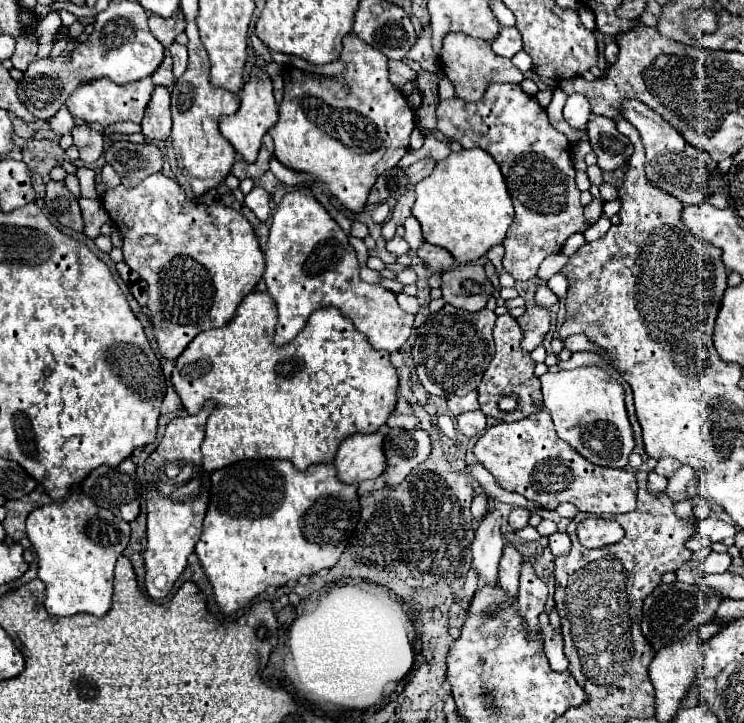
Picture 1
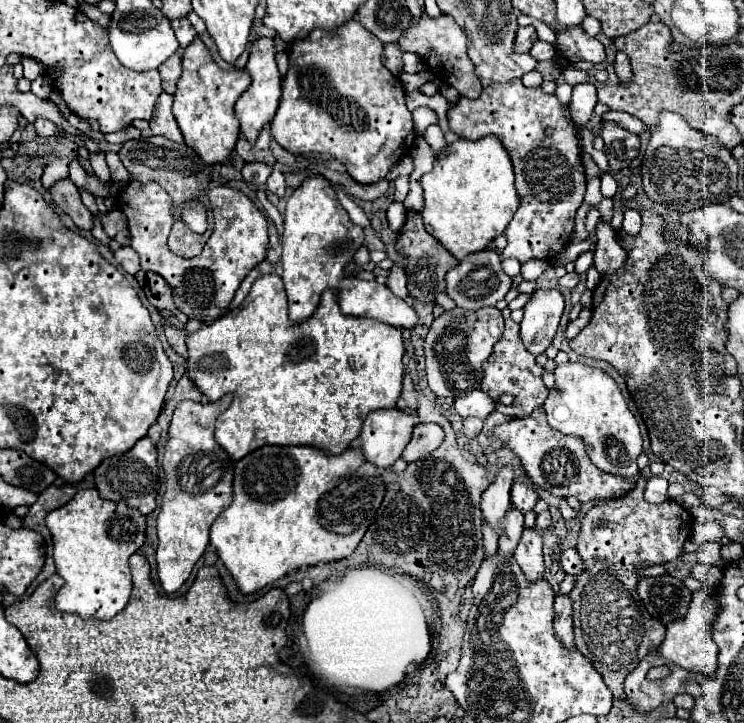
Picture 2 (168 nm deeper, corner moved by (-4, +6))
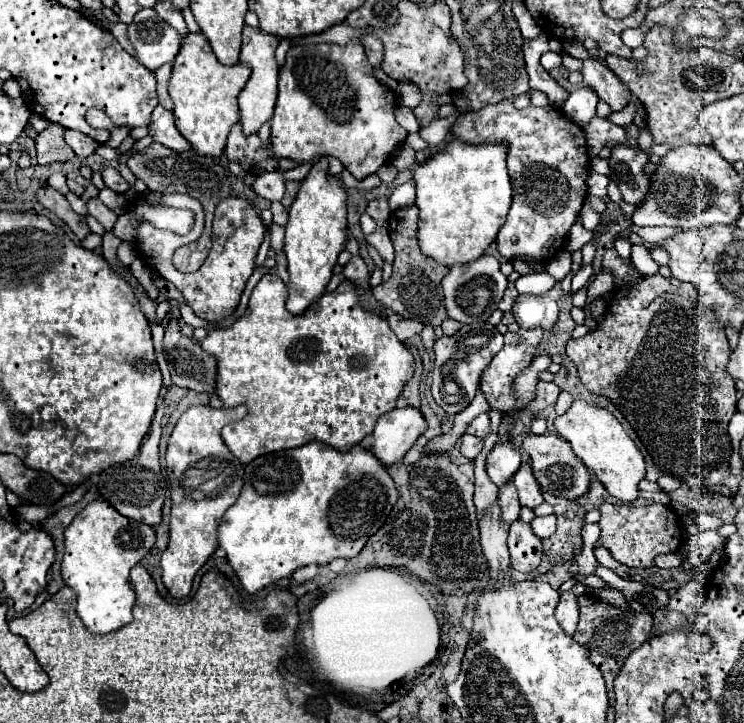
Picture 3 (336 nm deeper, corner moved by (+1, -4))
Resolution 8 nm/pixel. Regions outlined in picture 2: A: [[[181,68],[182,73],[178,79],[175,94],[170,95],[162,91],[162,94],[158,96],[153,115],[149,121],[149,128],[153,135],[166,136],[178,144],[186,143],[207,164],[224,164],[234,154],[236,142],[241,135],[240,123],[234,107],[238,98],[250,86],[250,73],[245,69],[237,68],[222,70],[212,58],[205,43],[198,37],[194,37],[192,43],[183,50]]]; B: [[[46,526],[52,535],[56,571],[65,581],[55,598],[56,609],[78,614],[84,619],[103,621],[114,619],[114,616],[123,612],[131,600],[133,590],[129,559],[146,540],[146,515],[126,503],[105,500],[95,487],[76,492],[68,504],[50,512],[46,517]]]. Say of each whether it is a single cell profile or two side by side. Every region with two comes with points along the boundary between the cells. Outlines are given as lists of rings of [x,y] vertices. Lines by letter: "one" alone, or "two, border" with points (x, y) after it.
A: two, border (173, 95), (172, 114), (185, 142)
B: one

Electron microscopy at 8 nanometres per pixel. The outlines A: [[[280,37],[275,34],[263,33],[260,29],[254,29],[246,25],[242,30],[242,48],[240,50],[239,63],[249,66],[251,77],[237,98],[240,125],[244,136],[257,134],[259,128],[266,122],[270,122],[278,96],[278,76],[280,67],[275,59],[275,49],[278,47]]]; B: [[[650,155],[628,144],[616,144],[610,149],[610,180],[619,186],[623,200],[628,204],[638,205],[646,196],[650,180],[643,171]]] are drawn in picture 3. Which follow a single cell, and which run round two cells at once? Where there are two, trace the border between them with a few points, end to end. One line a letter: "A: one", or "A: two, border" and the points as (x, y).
A: one
B: one

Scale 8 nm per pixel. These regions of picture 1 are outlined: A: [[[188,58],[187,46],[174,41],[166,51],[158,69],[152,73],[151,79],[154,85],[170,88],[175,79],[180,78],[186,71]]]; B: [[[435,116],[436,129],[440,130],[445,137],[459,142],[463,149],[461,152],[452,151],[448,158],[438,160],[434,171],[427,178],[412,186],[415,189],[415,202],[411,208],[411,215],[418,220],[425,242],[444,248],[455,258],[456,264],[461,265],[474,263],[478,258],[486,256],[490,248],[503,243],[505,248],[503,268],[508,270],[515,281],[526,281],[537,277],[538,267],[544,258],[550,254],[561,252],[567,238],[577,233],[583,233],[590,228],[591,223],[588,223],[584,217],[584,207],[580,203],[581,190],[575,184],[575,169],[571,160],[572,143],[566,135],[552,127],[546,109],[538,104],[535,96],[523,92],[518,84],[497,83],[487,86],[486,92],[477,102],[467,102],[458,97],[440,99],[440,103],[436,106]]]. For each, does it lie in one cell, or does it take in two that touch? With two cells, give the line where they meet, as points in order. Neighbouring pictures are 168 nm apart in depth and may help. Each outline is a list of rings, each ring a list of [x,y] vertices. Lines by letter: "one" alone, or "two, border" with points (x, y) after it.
A: two, border (167, 50), (172, 60), (172, 75), (175, 78)
B: two, border (463, 149), (485, 149), (503, 176), (514, 210), (513, 220), (503, 237), (503, 242)

